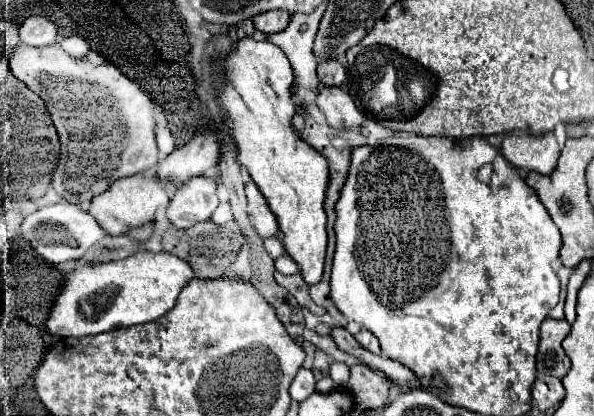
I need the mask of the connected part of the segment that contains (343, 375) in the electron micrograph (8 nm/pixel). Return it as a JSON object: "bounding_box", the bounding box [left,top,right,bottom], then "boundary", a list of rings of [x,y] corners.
{"bounding_box":[329,362,349,386],"boundary":[[[341,362],[331,364],[329,374],[331,374],[331,378],[335,380],[335,384],[337,384],[337,386],[345,386],[345,384],[347,384],[347,380],[349,380],[349,368],[347,368],[345,364],[341,364]]]}

